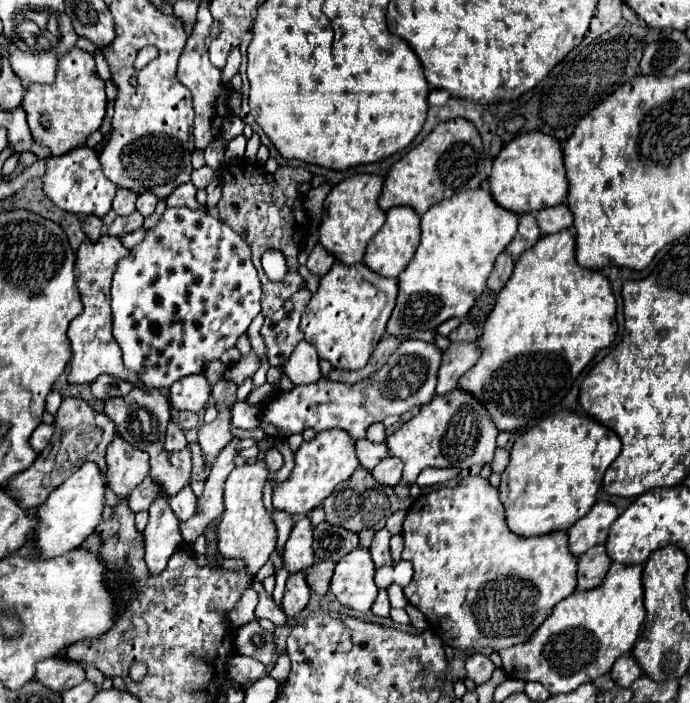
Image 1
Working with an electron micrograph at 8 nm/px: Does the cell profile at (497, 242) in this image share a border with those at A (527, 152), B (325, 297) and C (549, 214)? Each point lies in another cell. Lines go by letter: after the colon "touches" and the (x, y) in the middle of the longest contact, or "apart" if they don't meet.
A: touches (500, 205)
B: touches (395, 305)
C: apart

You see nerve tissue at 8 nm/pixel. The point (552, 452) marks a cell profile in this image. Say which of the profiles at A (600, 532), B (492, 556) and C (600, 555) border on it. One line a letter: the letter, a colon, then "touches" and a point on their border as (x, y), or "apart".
A: touches (583, 516)
B: touches (519, 533)
C: apart

